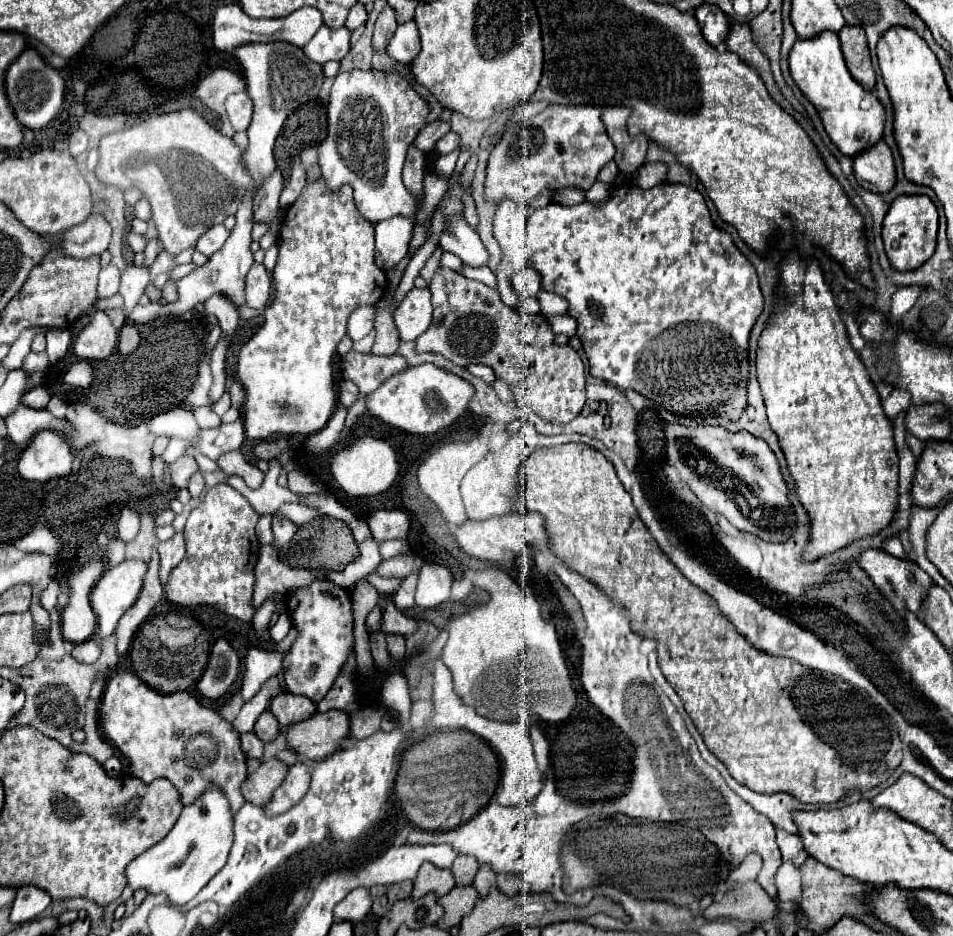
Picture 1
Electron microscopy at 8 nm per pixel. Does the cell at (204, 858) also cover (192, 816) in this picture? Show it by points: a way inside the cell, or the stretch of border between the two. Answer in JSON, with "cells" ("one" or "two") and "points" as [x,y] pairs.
{"cells":"one","points":[[200,837]]}

